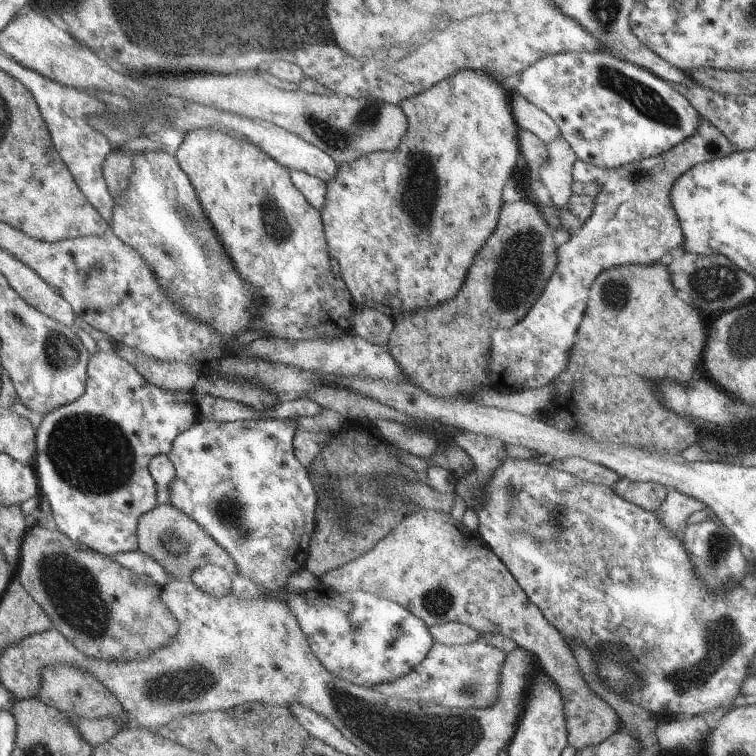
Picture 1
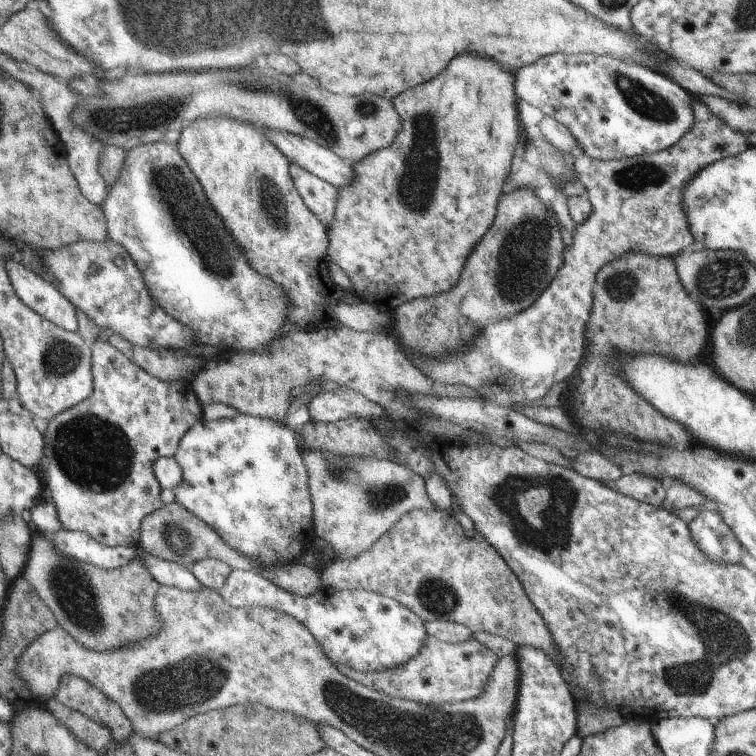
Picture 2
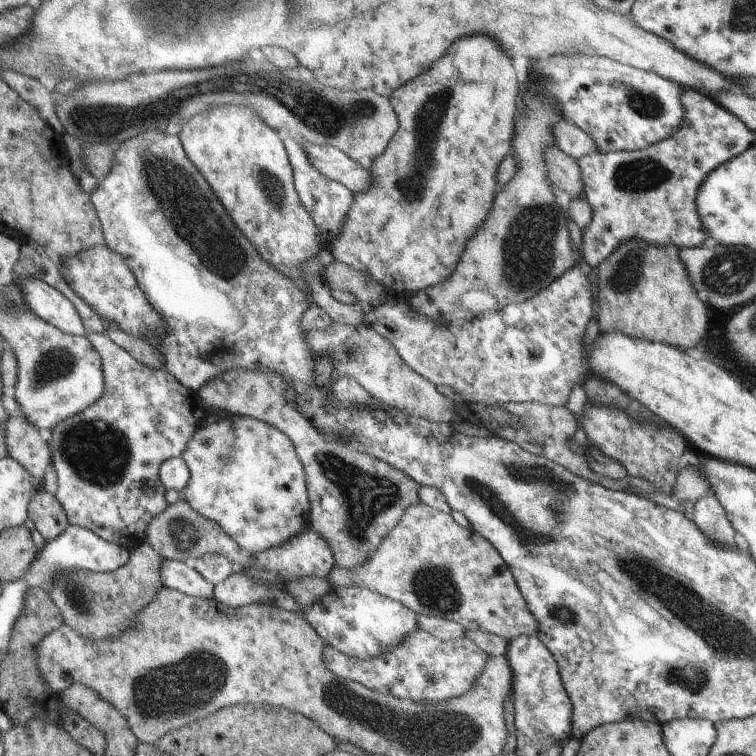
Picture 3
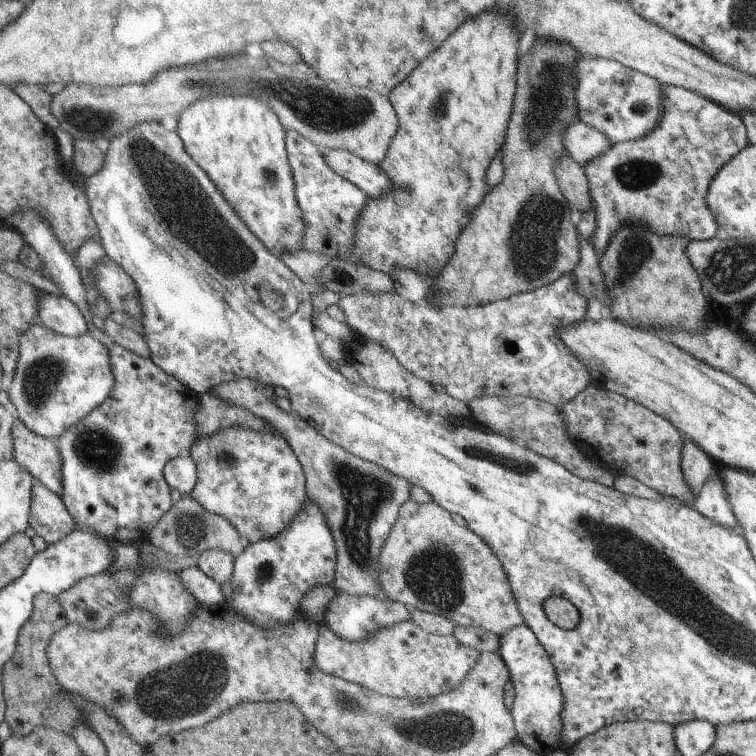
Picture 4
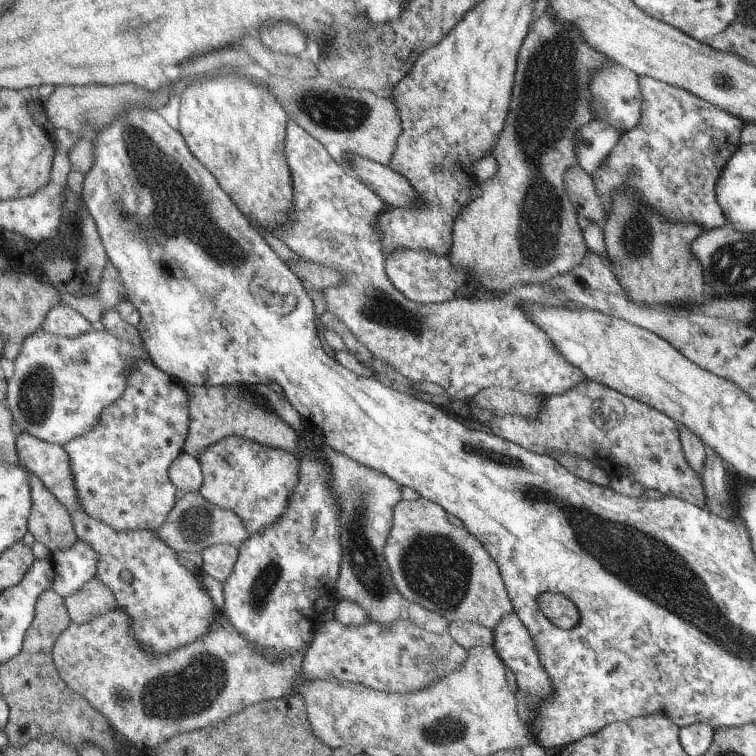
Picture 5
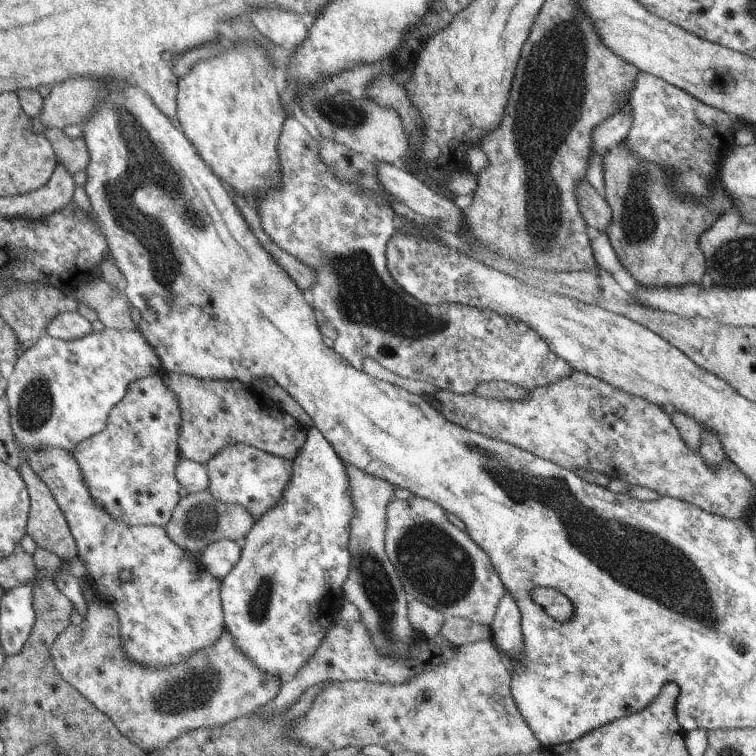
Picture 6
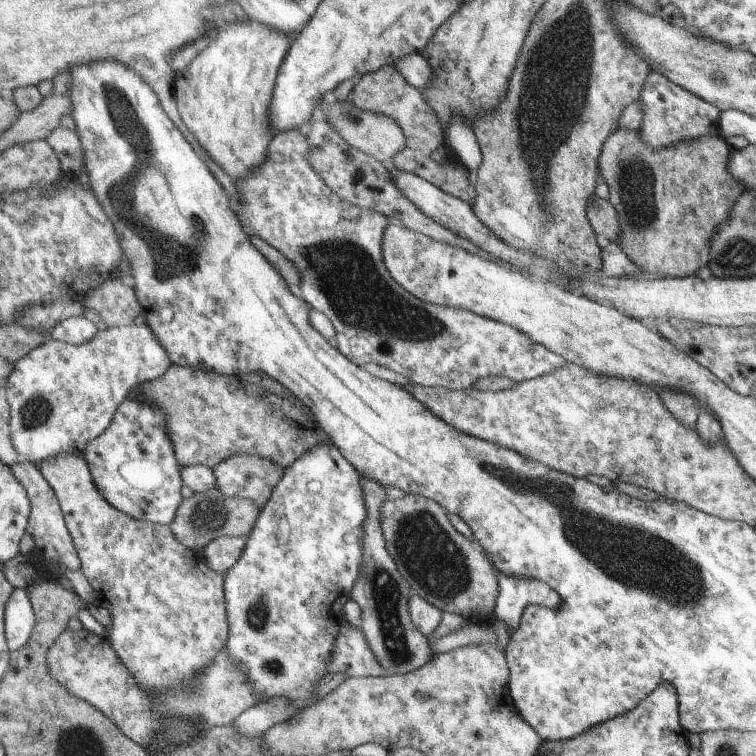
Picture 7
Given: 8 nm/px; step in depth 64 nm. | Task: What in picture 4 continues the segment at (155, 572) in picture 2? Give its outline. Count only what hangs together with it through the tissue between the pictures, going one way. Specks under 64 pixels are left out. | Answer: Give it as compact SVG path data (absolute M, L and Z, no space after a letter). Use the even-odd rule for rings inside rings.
M188 566L181 570L173 570L179 574L179 582L183 588L199 601L200 605L223 604L221 588L211 578L207 578L196 566Z

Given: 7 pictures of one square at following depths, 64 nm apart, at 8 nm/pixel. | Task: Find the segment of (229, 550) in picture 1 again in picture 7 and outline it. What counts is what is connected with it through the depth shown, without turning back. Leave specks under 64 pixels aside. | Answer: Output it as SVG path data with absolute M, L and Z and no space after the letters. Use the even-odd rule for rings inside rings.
M235 454L229 456L227 460L215 464L210 469L213 478L215 478L214 489L221 494L232 499L245 499L255 502L259 505L259 509L266 506L270 500L270 496L277 484L286 474L286 468L281 464L275 464L273 460L267 460L261 456L249 456L249 454Z

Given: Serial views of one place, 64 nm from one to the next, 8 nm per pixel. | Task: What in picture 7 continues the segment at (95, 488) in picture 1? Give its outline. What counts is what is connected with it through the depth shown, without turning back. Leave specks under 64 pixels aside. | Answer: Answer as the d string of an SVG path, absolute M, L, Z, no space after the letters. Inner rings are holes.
M139 384L123 400L115 424L107 432L102 432L98 439L88 444L82 455L94 472L95 484L99 492L119 512L126 513L133 520L171 524L179 506L181 506L182 479L174 444L167 433L167 414L155 400L139 396L143 392Z

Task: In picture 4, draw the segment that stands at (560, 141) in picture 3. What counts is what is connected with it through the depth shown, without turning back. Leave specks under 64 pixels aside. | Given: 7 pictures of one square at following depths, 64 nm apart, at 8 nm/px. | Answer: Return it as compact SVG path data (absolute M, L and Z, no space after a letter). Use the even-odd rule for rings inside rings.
M579 122L567 124L562 141L565 152L581 167L610 147L609 140L599 130Z

